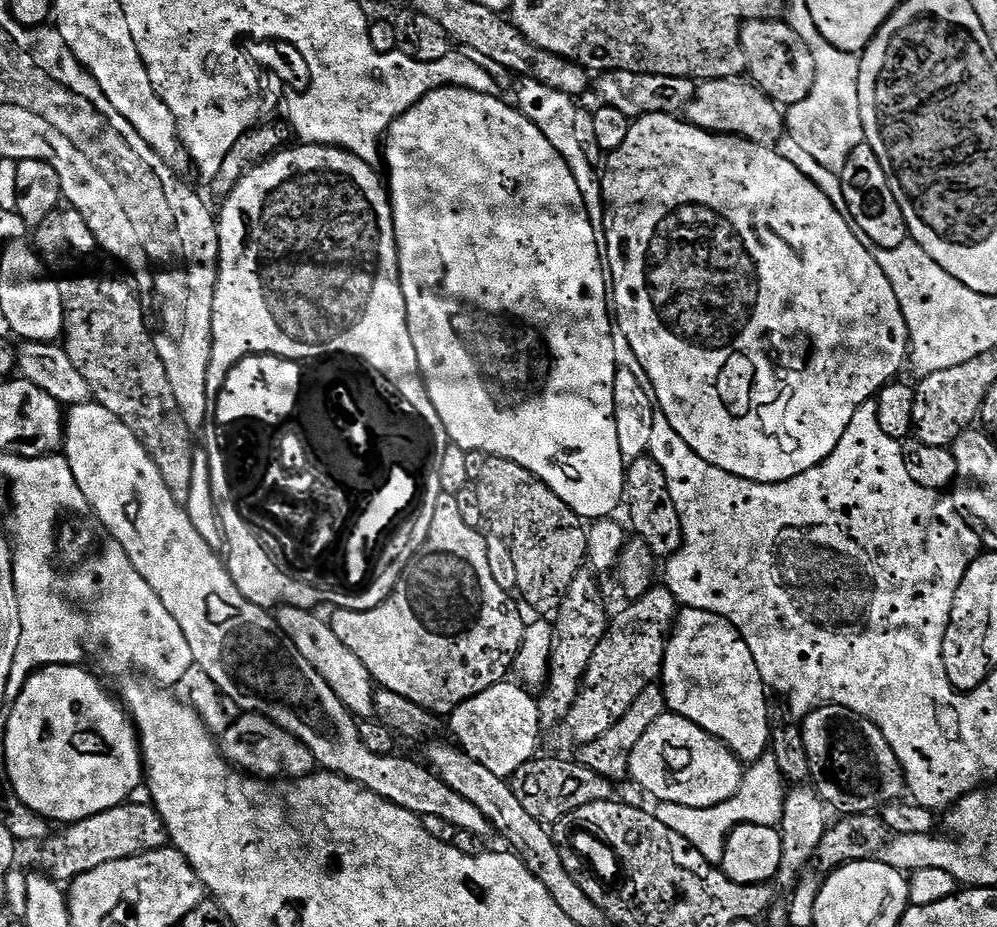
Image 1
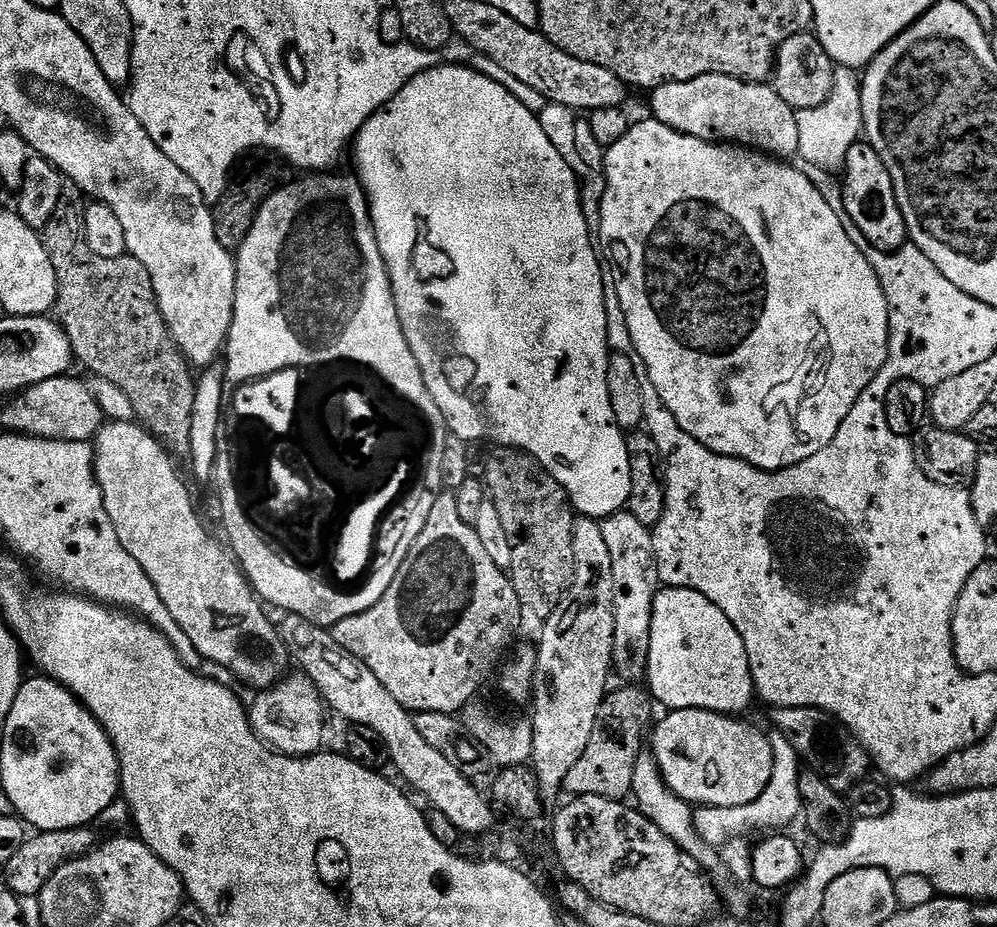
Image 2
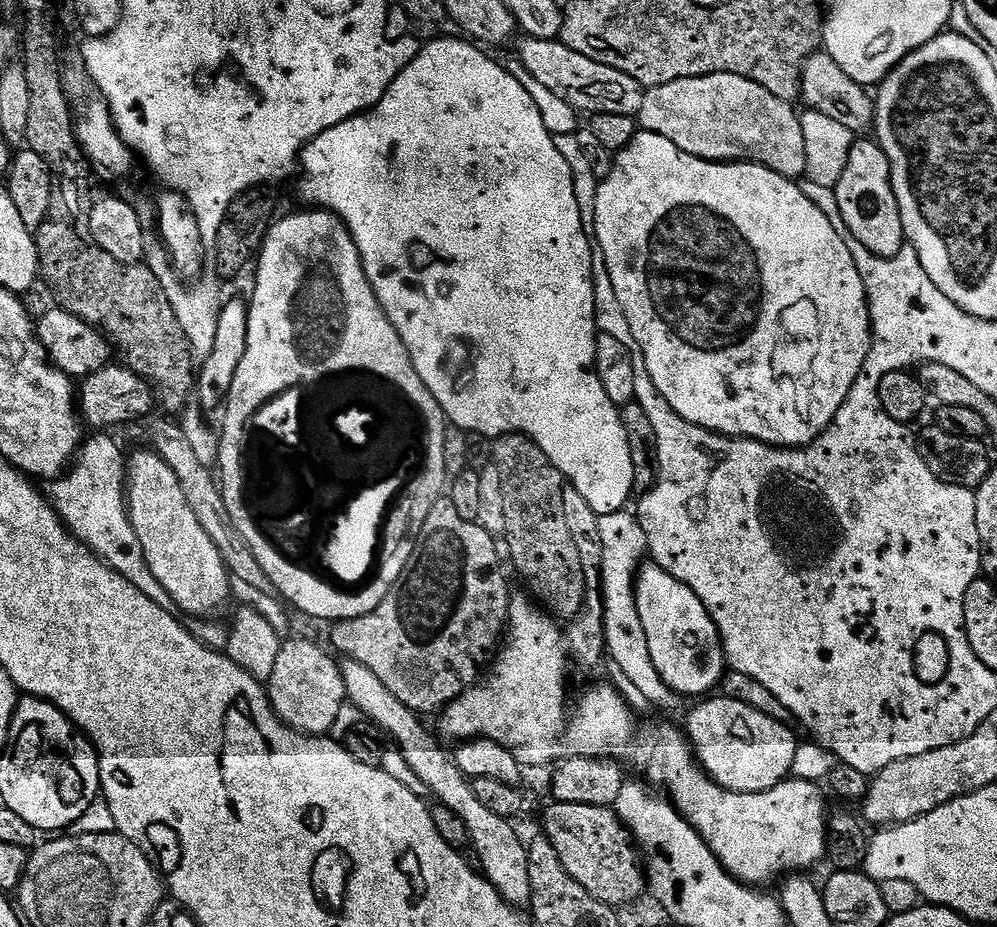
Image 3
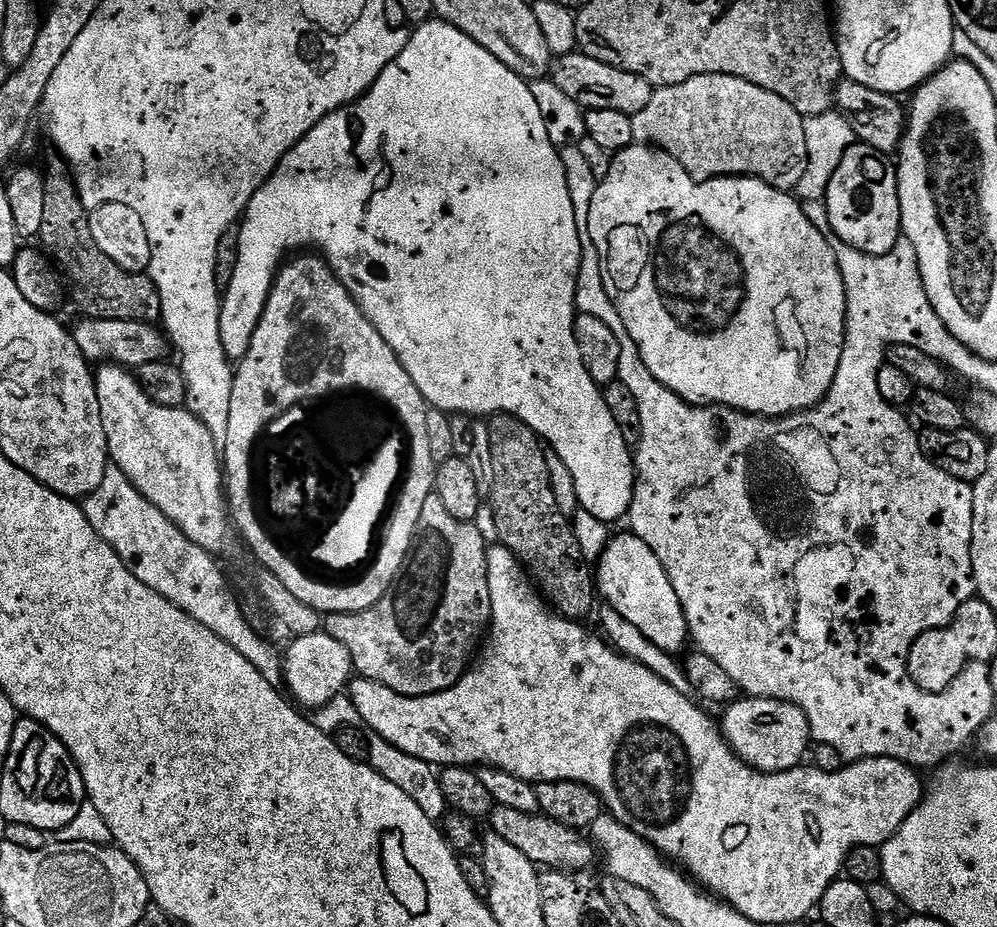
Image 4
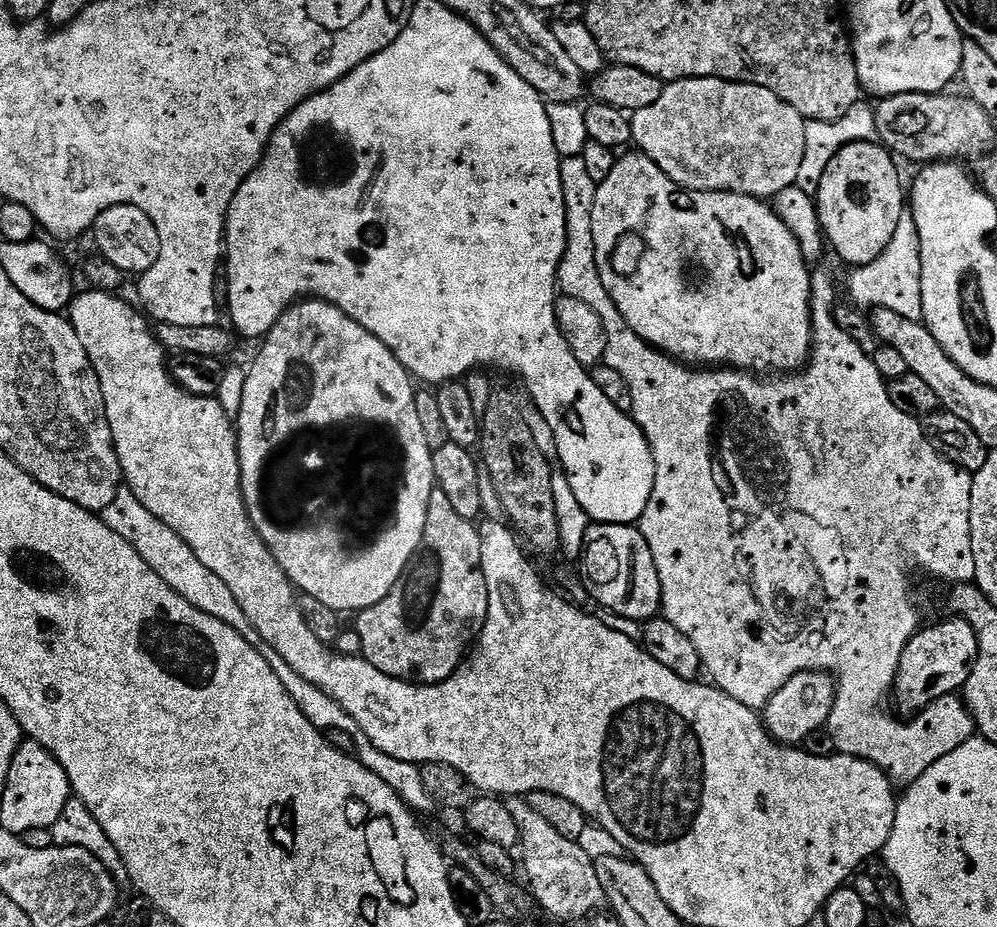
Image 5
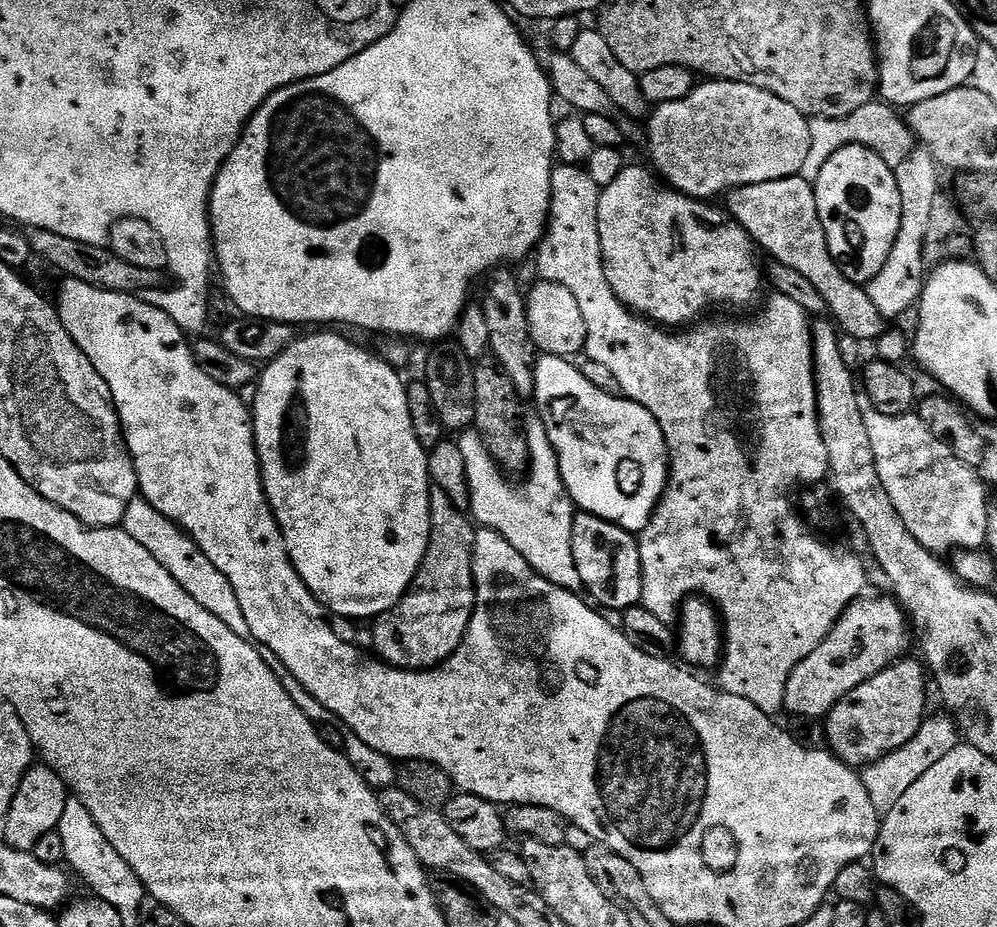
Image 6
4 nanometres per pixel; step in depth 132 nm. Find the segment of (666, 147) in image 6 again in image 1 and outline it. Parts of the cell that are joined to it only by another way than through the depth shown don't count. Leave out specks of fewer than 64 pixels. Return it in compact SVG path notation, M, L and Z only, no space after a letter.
M740 78L730 80L706 80L697 87L695 96L688 103L686 119L689 124L698 126L707 132L718 132L721 136L740 136L755 144L775 146L786 135L786 116L781 105L771 100L764 92L761 92L755 84L745 82Z

